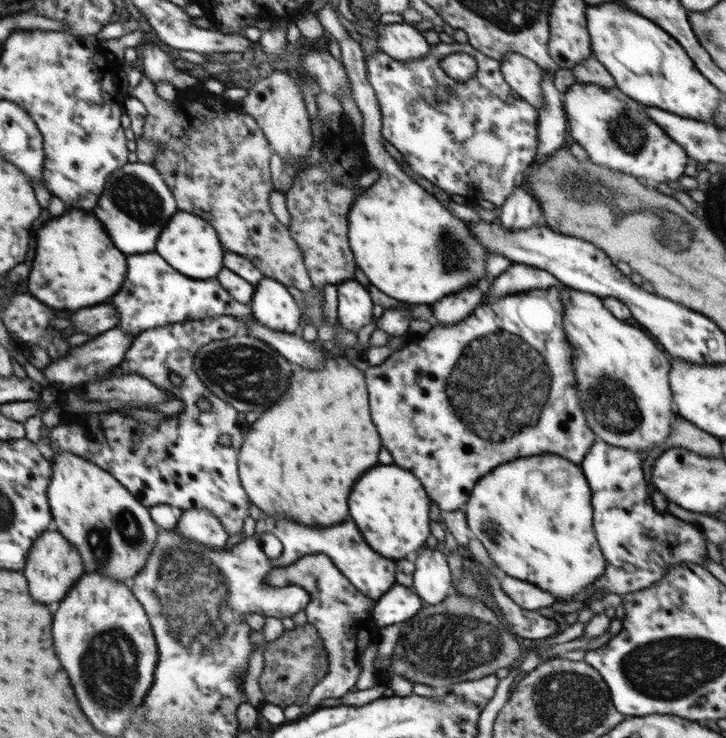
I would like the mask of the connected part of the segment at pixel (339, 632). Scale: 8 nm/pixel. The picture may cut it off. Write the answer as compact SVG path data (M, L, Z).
M306 555L286 568L274 568L266 580L273 588L284 586L300 586L310 596L310 603L304 612L308 624L312 624L322 640L323 650L328 655L330 666L328 673L320 683L314 685L305 704L305 712L320 709L320 701L325 698L342 698L350 688L356 686L356 681L362 669L362 655L365 653L368 639L368 629L376 625L372 614L374 604L372 599L357 590L342 571L326 555Z

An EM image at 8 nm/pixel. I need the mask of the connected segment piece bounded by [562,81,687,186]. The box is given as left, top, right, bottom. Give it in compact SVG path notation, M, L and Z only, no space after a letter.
M576 81L562 96L574 142L584 147L593 164L636 179L646 178L653 186L669 180L678 181L684 176L687 167L684 148L650 120L640 102L630 100L618 87L600 88L596 84Z

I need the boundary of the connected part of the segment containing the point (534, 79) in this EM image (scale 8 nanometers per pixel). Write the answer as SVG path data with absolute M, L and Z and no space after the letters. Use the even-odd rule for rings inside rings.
M510 52L504 60L500 60L500 70L512 90L528 101L534 109L547 106L540 85L543 68L539 64L526 56Z

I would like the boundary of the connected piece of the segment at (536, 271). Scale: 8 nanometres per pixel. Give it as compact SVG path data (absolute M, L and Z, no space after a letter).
M512 263L492 282L492 287L482 295L482 302L500 298L500 296L525 293L530 289L546 289L557 283L554 274L542 268L528 266L522 263Z

